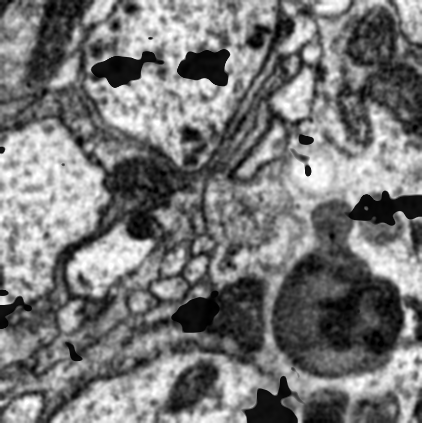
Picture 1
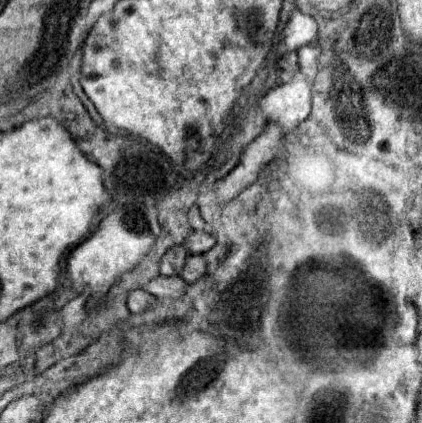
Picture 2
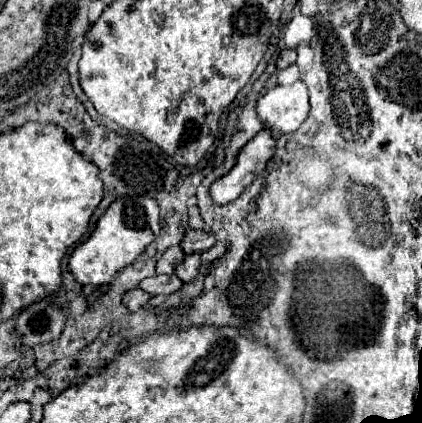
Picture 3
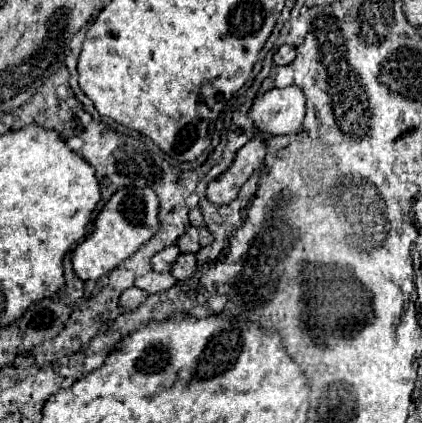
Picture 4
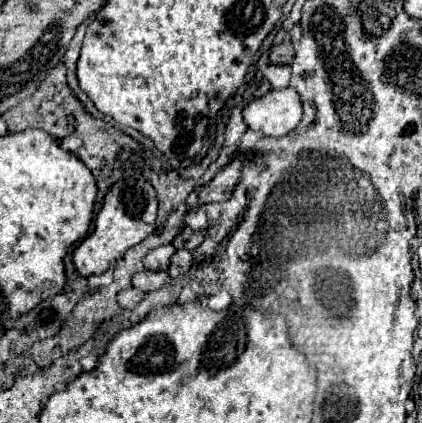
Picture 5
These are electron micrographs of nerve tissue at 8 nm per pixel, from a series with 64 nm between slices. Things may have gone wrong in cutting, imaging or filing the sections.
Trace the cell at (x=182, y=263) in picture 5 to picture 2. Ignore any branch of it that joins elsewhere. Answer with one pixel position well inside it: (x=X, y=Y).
(x=195, y=267)

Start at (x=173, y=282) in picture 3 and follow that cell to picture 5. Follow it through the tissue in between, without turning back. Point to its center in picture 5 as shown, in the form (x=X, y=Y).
(x=146, y=281)

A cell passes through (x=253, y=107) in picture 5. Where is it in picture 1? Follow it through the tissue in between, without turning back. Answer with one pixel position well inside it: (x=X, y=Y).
(x=293, y=103)

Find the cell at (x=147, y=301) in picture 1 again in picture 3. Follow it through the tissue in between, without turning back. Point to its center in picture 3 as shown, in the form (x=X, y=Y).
(x=134, y=300)

